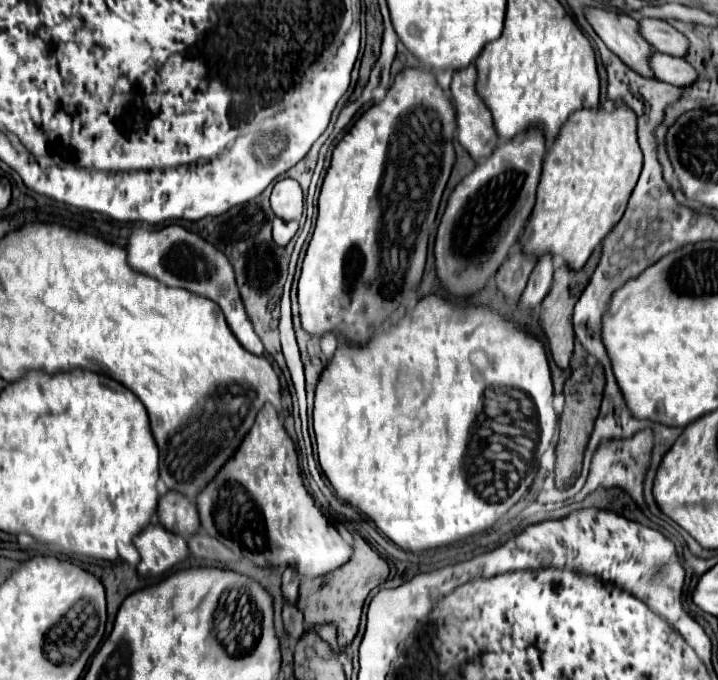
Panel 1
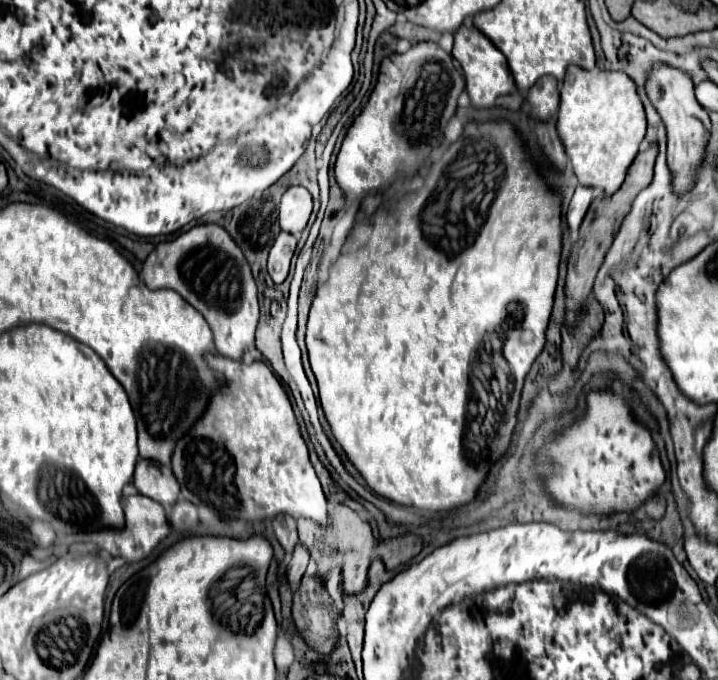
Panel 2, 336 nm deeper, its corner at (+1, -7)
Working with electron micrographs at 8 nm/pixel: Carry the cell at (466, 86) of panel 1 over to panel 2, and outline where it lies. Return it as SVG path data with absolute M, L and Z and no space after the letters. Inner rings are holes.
M464 23L458 31L454 31L454 49L452 55L458 59L458 63L464 69L464 79L466 79L466 91L472 99L474 107L508 107L508 109L520 109L522 105L522 95L514 87L514 79L510 75L510 69L506 67L506 57L502 51L490 43L478 29L468 27L470 23Z

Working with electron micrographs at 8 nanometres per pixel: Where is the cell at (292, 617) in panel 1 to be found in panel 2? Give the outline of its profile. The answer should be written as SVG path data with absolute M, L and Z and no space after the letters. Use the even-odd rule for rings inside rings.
M296 543L294 551L292 551L290 565L288 565L288 583L290 583L292 591L298 589L300 579L302 579L302 575L306 571L306 565L308 565L308 551L304 549L302 543Z

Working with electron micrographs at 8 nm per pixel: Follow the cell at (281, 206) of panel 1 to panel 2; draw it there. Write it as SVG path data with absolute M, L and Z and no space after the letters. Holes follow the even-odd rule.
M288 187L280 201L280 227L286 233L300 235L312 213L312 195L304 187Z

